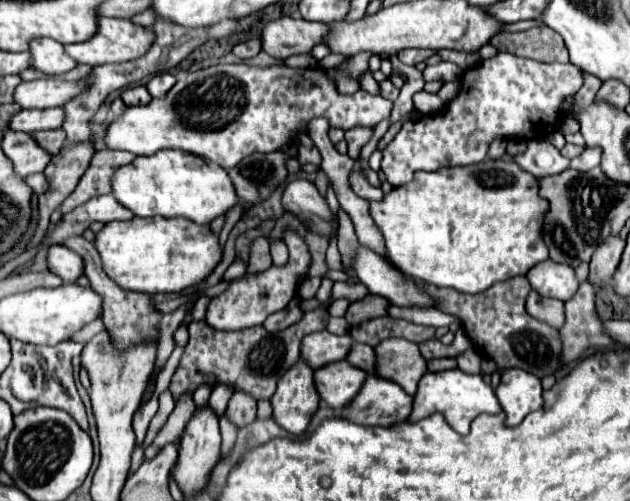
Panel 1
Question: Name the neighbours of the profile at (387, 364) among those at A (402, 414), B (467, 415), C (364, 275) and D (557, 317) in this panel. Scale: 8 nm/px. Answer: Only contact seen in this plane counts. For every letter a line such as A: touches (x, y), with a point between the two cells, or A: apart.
A: touches (393, 382)
B: touches (417, 383)
C: apart
D: apart

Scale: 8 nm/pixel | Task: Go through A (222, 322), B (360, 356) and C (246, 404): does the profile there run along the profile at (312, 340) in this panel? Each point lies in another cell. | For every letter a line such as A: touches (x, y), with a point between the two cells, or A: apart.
A: apart
B: touches (348, 350)
C: apart

